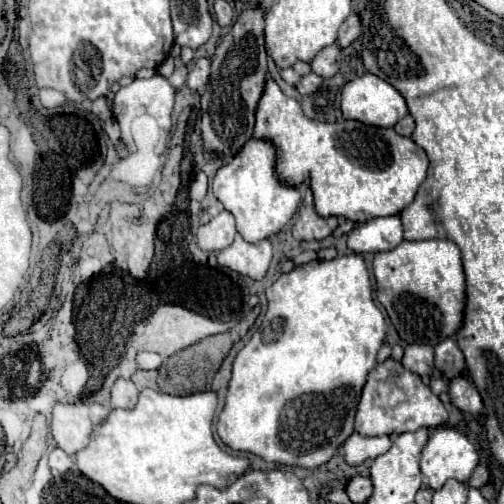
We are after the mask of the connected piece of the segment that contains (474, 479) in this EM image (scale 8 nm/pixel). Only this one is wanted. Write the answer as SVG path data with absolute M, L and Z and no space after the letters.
M478 464L476 470L474 470L474 474L470 476L468 484L474 486L474 488L480 488L480 486L484 486L486 482L488 482L488 468L486 468L484 464Z

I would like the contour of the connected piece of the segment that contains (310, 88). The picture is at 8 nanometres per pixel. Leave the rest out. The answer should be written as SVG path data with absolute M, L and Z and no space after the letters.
M310 72L310 74L306 74L306 76L296 84L296 90L298 90L300 94L312 94L312 92L318 90L320 84L322 84L322 78L316 76L314 72Z

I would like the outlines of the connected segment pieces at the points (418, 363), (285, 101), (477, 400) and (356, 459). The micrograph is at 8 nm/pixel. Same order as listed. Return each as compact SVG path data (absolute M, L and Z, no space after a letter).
M408 344L402 366L420 376L430 376L434 372L434 348L430 344Z
M268 78L268 88L256 110L254 138L268 140L276 146L276 176L284 186L300 188L308 182L314 194L314 206L320 216L342 216L356 224L370 222L380 216L394 216L414 200L418 186L426 178L428 158L426 152L412 142L412 138L398 136L392 128L366 126L356 120L318 122L304 116L298 100L282 94L278 84Z
M458 376L458 378L452 378L450 380L450 400L454 406L458 406L462 412L470 412L470 414L478 414L482 410L482 398L478 394L478 390L474 388L474 384L464 378L464 376Z
M354 432L346 442L344 442L344 456L348 464L362 464L368 458L376 458L384 454L392 446L388 436L362 436Z

